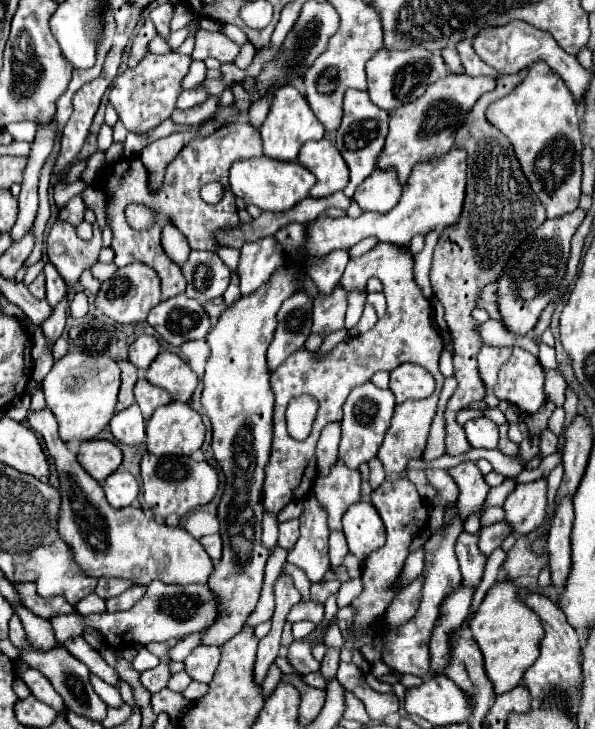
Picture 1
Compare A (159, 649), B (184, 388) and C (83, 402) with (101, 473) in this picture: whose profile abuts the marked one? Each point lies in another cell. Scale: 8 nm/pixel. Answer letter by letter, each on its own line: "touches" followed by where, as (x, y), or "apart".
A: apart
B: apart
C: touches (86, 440)

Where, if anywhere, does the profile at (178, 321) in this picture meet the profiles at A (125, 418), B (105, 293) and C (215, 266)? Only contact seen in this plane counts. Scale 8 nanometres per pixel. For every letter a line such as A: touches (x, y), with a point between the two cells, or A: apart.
A: apart
B: touches (151, 309)
C: touches (193, 299)

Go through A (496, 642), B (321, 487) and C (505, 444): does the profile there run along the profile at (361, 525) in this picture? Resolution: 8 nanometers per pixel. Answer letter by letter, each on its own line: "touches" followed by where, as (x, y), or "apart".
A: apart
B: touches (347, 511)
C: apart

